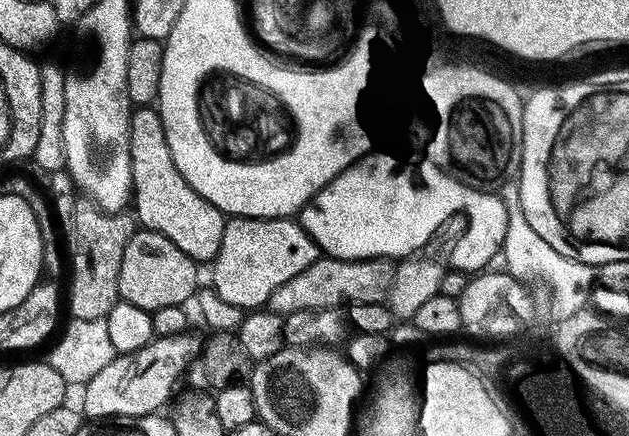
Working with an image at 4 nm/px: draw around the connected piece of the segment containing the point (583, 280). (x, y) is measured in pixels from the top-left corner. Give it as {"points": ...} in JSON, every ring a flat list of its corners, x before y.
{"points":[[511,180,501,187,500,197,508,212,508,228,500,251,501,257,506,257,505,269,519,280,539,278,540,281,546,282,547,288,554,293,555,300,566,309,566,312,583,309,589,303,586,301,590,298,590,285,596,282,595,267,556,252,556,248,552,248,548,240,540,240,540,236,536,236,532,224,528,224,524,216,524,208,518,199,517,181]]}

